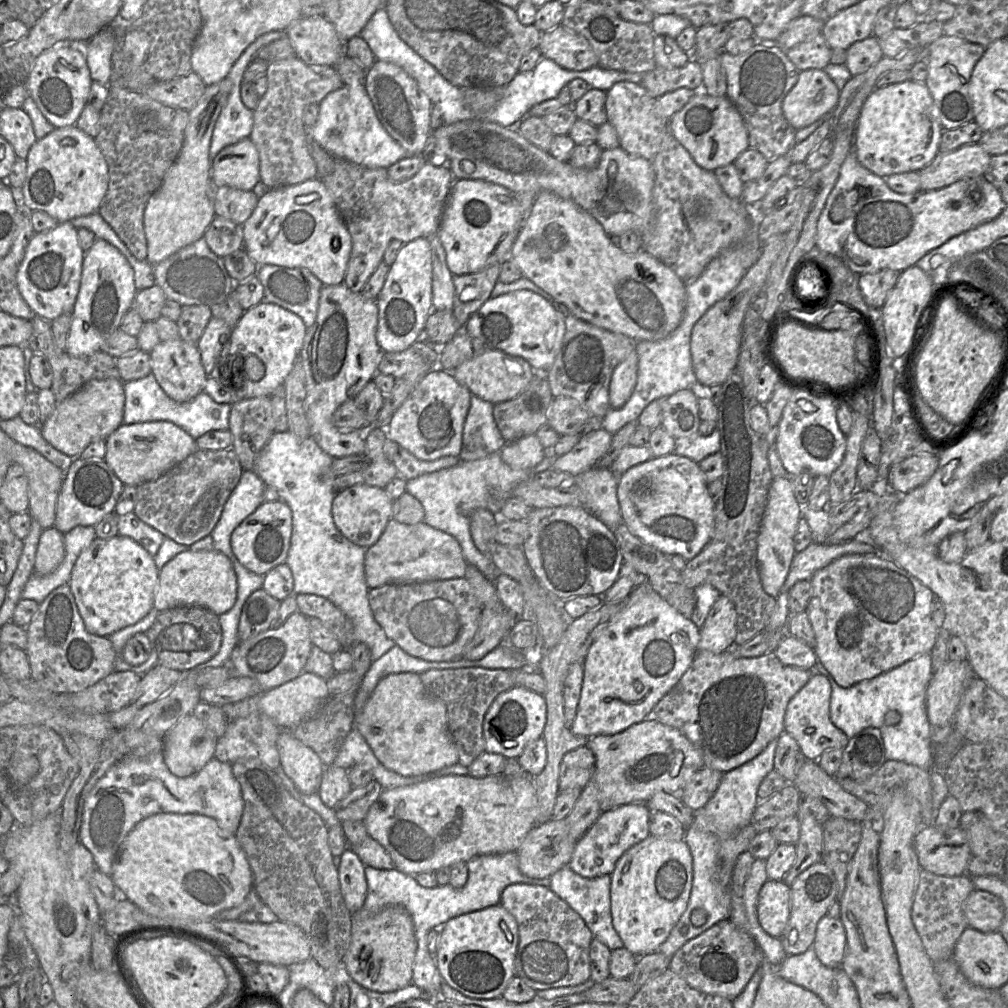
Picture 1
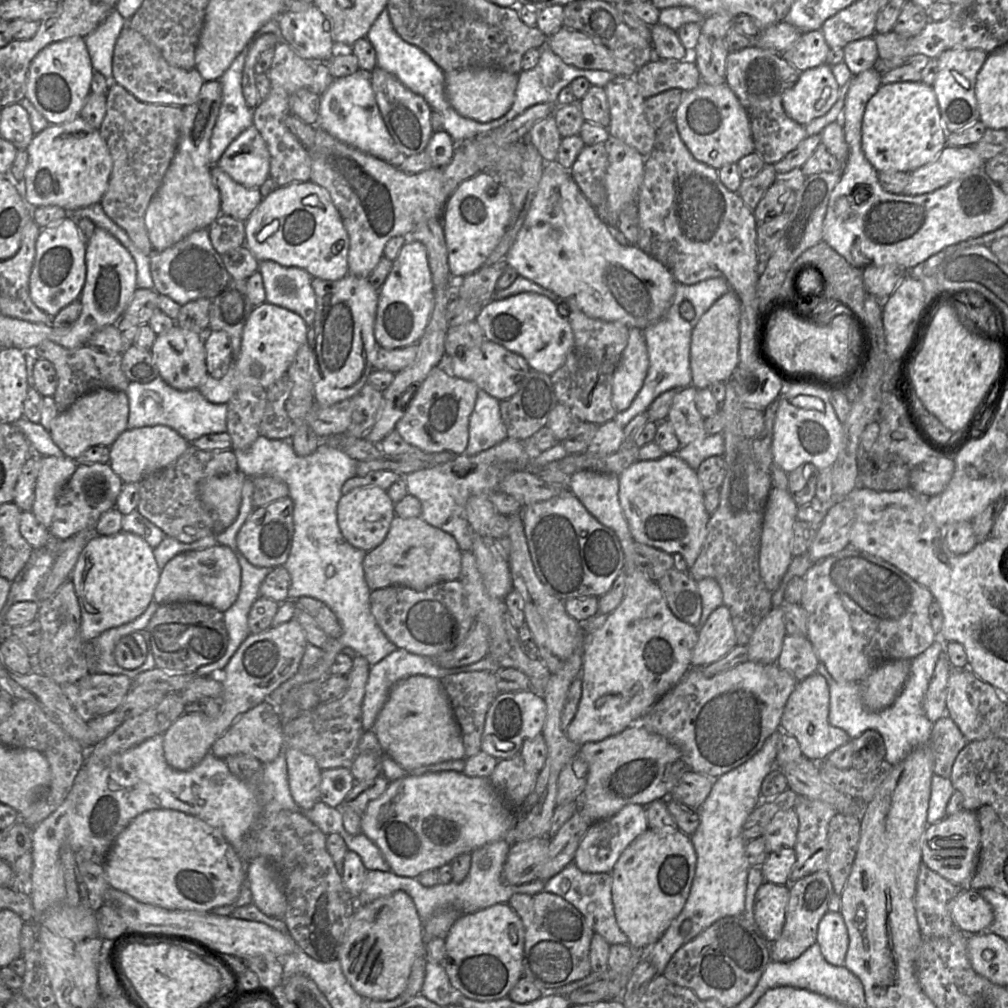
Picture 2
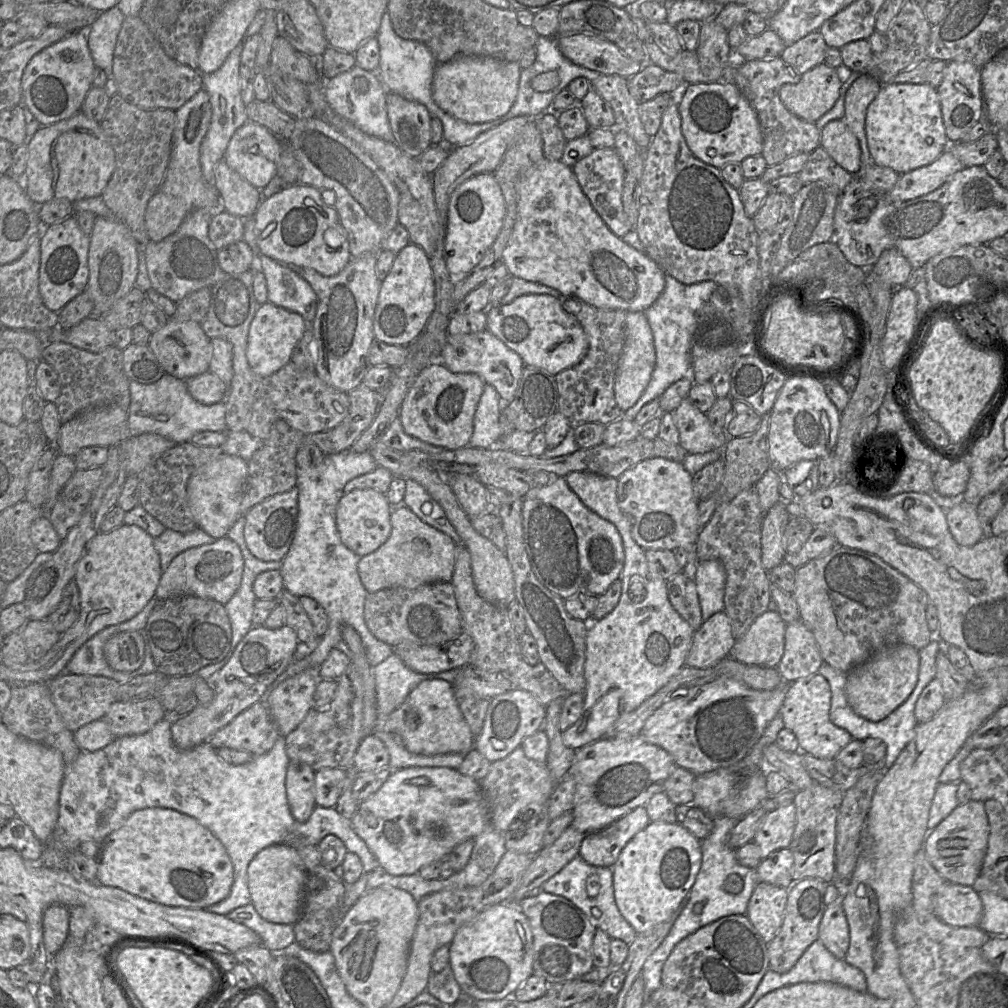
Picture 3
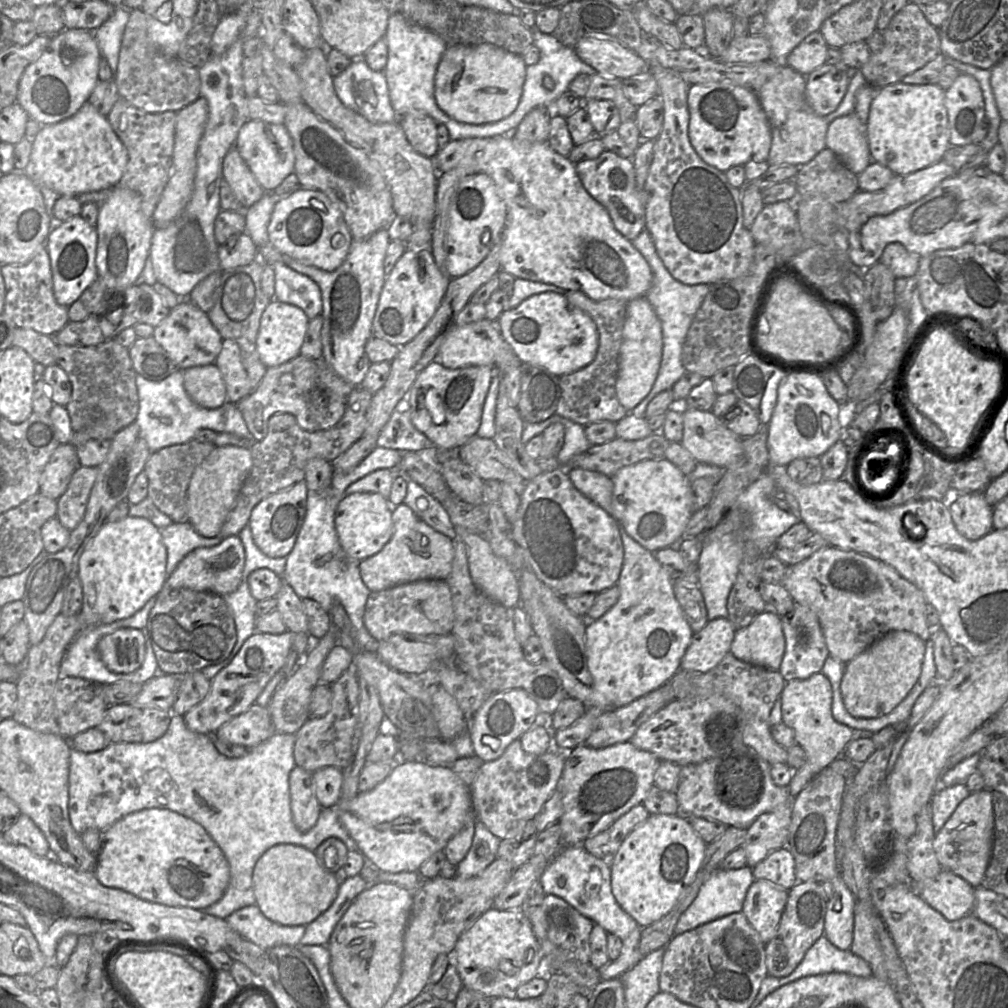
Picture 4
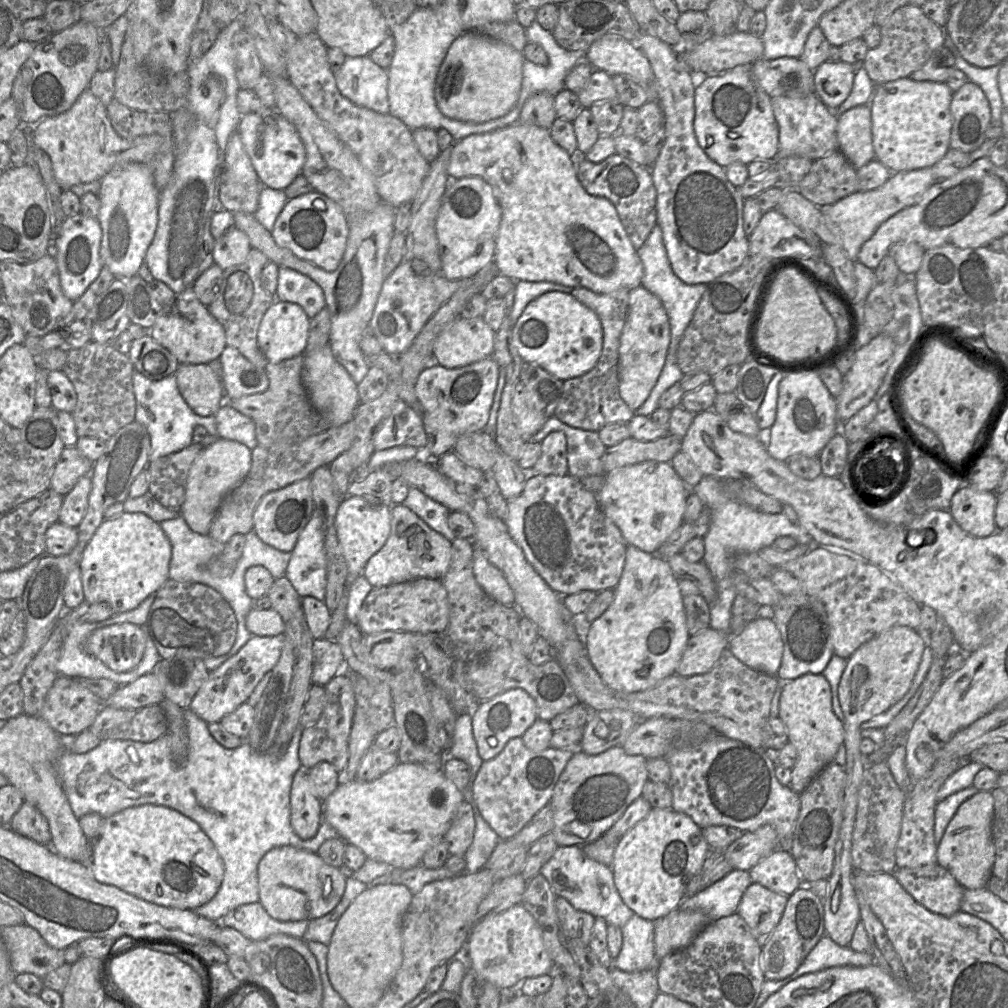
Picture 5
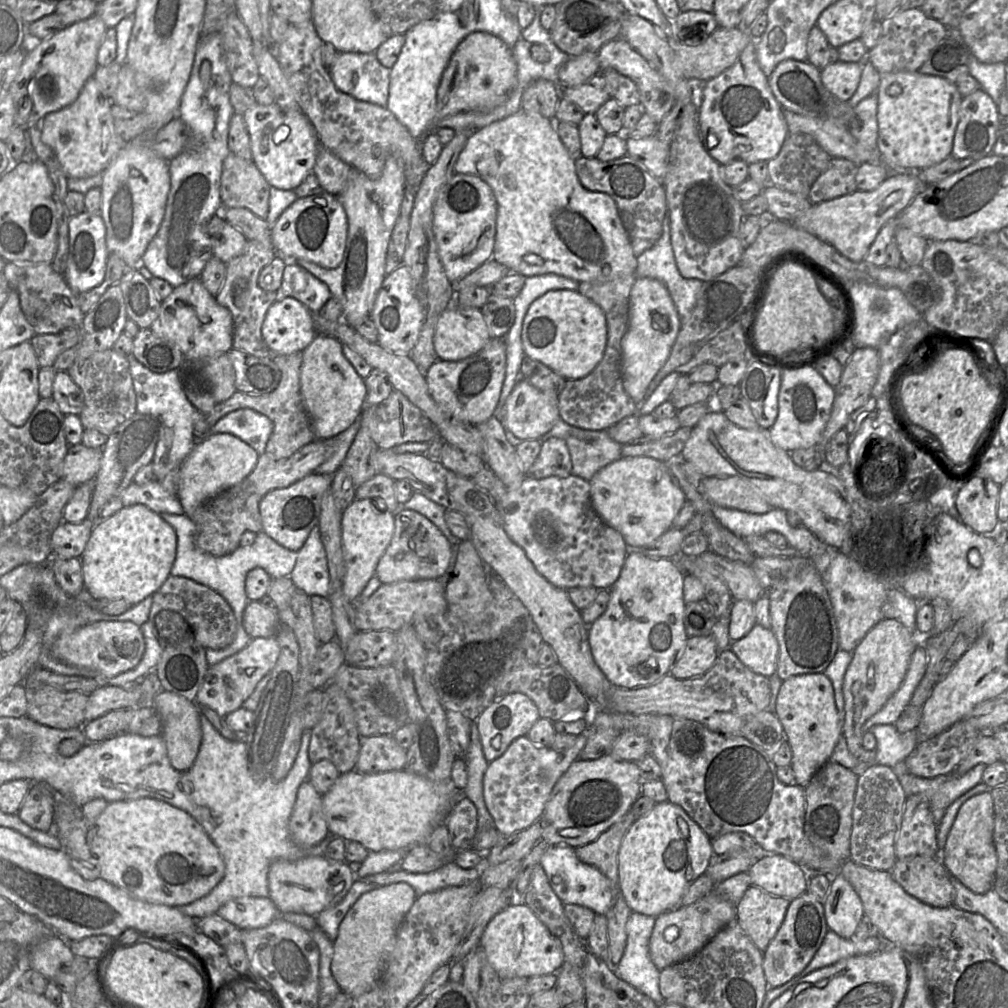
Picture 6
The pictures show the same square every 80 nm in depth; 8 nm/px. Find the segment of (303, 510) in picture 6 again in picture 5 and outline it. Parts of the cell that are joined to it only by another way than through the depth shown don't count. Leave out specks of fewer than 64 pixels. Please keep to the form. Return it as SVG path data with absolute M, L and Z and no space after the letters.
M306 478L280 490L271 491L262 497L253 514L253 530L264 543L280 551L291 553L314 509L311 481L310 478Z

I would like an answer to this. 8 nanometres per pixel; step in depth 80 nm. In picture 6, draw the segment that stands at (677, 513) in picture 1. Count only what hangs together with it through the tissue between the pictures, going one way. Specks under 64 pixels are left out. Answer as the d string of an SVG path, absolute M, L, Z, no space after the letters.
M620 457L597 471L588 483L594 510L619 532L629 549L644 547L670 529L686 501L666 464L650 457Z

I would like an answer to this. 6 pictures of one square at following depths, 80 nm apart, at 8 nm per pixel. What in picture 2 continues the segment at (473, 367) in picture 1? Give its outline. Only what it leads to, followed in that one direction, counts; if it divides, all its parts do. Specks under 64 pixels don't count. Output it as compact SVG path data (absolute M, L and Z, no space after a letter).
M485 339L480 346L464 349L463 356L448 357L444 354L442 362L447 365L449 372L457 378L475 383L480 390L487 392L499 401L504 401L515 395L531 368L527 361L519 354L509 351L505 347Z

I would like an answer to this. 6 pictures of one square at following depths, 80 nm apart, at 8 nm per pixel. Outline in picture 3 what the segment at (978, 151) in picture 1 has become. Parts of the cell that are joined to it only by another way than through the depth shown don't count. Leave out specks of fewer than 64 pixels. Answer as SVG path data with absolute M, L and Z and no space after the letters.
M946 149L932 163L901 174L893 189L885 196L892 202L903 202L927 195L962 169L962 162L950 149Z

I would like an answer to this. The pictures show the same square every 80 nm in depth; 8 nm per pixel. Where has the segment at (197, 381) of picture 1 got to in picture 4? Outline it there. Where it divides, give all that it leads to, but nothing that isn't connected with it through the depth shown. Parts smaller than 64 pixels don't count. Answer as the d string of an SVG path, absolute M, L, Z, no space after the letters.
M181 298L178 305L170 309L168 316L154 327L152 337L166 351L177 370L214 363L223 340L207 313L187 298Z

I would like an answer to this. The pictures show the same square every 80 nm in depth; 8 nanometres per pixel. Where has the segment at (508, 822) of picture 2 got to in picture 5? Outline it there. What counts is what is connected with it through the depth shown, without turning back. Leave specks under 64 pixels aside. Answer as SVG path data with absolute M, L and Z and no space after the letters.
M398 762L372 781L359 781L357 778L342 781L323 801L323 819L338 831L347 844L358 847L367 859L385 862L393 869L412 869L419 866L425 853L444 838L462 801L463 792L445 776L443 768Z

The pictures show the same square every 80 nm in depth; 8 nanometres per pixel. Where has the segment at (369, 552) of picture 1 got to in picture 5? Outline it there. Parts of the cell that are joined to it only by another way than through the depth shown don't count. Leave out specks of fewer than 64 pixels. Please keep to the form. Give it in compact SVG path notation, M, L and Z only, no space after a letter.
M402 504L391 506L391 533L384 546L367 562L363 576L373 588L415 579L440 579L446 575L451 559L451 542L429 527Z

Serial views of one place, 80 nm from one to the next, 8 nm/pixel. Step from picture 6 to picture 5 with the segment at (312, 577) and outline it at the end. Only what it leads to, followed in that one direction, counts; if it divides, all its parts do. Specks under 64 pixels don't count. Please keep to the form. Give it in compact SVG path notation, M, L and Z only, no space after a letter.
M316 508L298 537L291 559L286 570L285 577L291 582L301 598L314 597L324 601L327 585L327 558L324 547L324 523Z

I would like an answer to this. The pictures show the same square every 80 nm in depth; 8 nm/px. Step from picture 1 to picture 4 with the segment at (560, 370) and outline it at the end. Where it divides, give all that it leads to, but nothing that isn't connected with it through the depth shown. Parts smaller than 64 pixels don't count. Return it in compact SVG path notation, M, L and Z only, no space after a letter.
M568 291L564 296L571 309L580 309L594 320L599 346L595 359L588 366L559 377L561 397L556 414L582 426L601 421L617 423L629 414L619 402L615 388L628 301L619 299L595 301L581 291Z

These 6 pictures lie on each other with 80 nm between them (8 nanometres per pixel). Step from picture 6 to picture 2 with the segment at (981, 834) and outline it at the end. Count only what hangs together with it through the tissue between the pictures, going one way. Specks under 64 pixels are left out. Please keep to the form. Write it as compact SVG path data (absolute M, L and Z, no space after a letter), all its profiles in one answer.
M963 809L946 816L939 822L928 824L921 837L921 859L928 868L962 887L968 887L980 851L981 829L976 811Z

